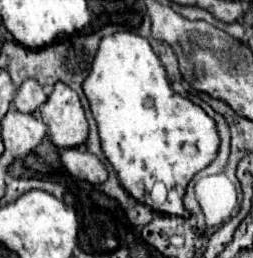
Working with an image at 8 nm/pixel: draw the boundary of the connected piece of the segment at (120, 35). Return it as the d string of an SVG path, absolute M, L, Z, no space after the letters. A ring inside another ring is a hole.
M117 32L101 40L93 60L91 74L83 82L83 92L91 104L91 112L99 126L101 148L107 160L113 164L123 188L133 198L137 200L143 198L143 202L153 210L159 210L171 216L187 216L187 210L183 206L185 188L199 170L203 170L207 164L215 160L219 150L219 132L217 132L215 120L209 118L201 106L173 92L173 88L169 86L163 62L151 50L149 42L133 32ZM155 182L163 182L169 190L167 202L163 204L155 204L151 200L151 188L155 186Z

